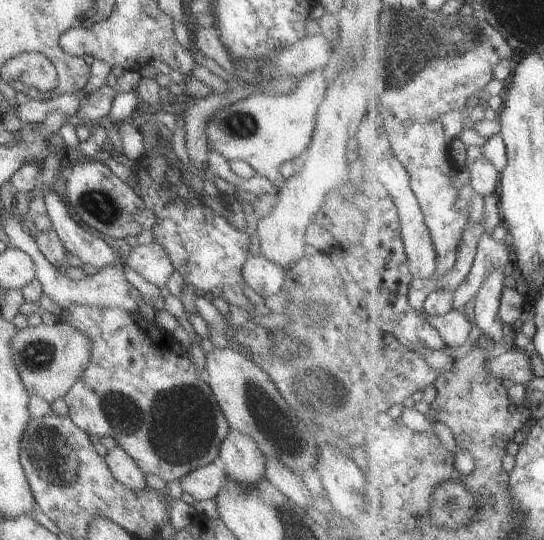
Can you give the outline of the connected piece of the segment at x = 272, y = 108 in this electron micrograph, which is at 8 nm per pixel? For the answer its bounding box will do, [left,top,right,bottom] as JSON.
[204,68,326,191]

